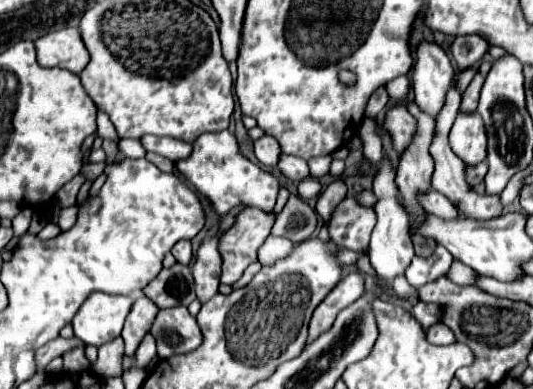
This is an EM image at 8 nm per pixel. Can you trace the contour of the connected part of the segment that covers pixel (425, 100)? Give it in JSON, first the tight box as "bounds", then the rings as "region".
{"bounds":[411,41,453,117],"region":[[[421,41],[411,69],[411,91],[421,111],[431,113],[433,117],[441,111],[451,75],[453,65],[445,51],[433,41]]]}

